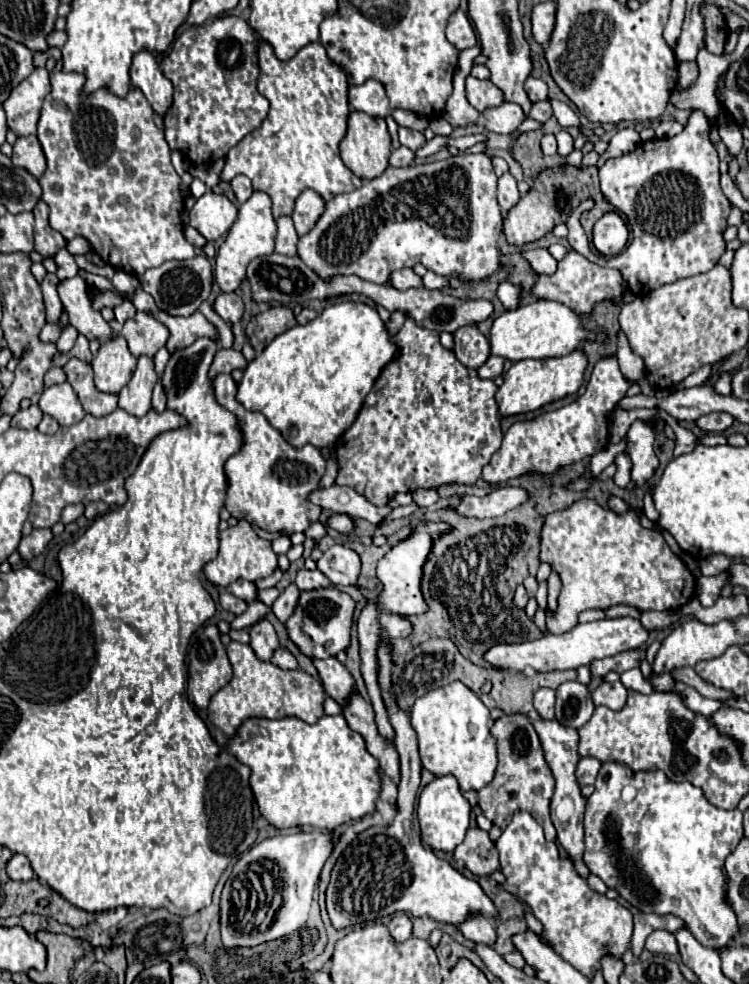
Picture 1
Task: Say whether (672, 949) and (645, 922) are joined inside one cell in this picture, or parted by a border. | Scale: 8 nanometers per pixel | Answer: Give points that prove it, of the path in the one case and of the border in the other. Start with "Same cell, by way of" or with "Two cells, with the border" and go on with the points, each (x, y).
Two cells, with the border (645, 948), (646, 939), (650, 936), (650, 933), (653, 933), (654, 931), (666, 930), (667, 932), (672, 932), (673, 934), (675, 934)

